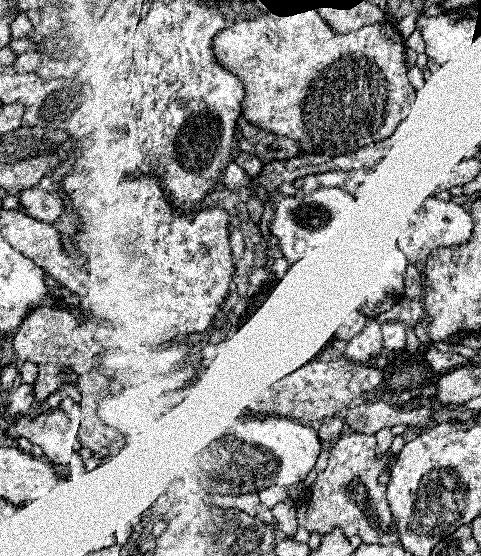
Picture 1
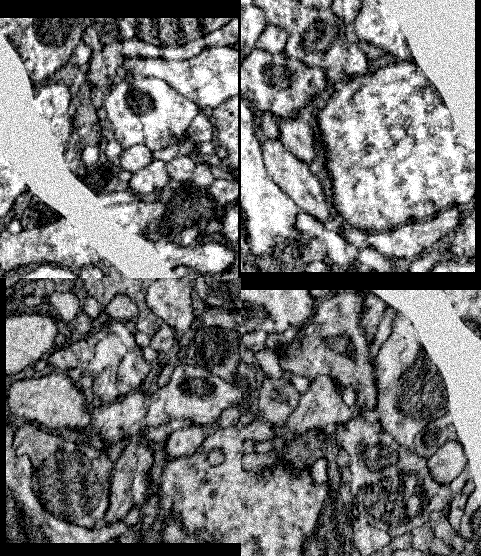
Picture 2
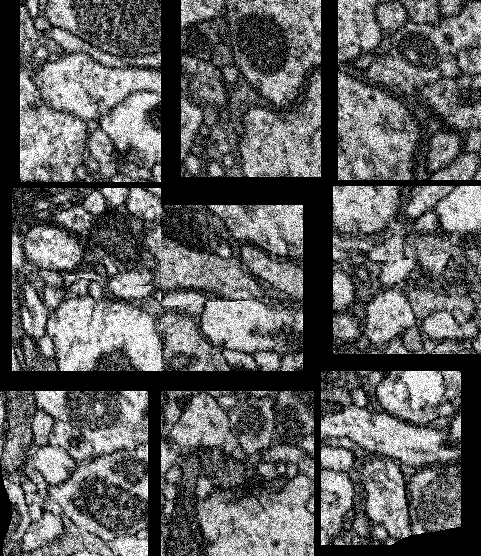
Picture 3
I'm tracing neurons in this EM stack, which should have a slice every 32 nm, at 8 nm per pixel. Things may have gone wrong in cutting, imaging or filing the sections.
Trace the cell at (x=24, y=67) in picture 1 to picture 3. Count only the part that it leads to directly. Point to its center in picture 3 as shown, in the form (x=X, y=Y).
(x=451, y=4)

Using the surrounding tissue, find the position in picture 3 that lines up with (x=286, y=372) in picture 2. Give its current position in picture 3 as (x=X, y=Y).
(x=243, y=395)

